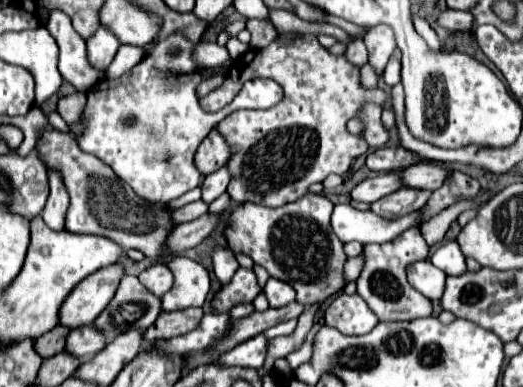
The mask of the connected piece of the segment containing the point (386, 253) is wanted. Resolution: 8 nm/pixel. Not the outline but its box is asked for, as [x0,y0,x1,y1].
[357,227,433,321]

